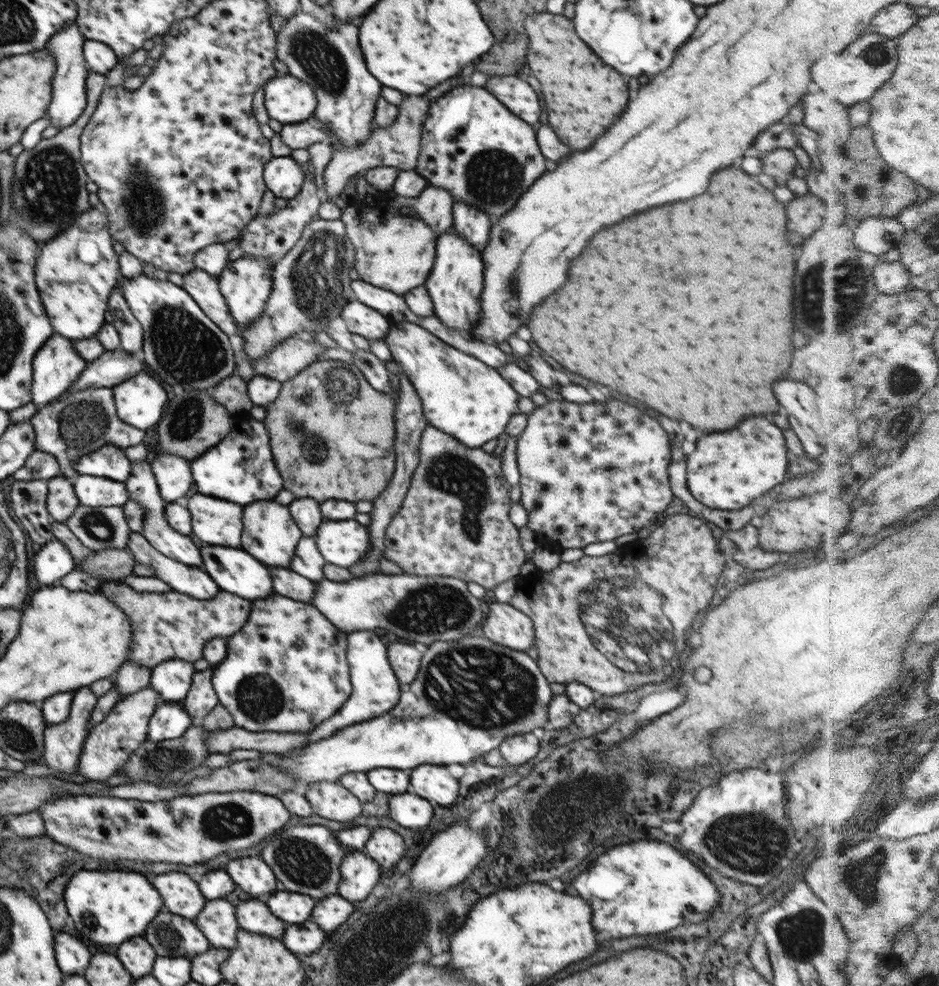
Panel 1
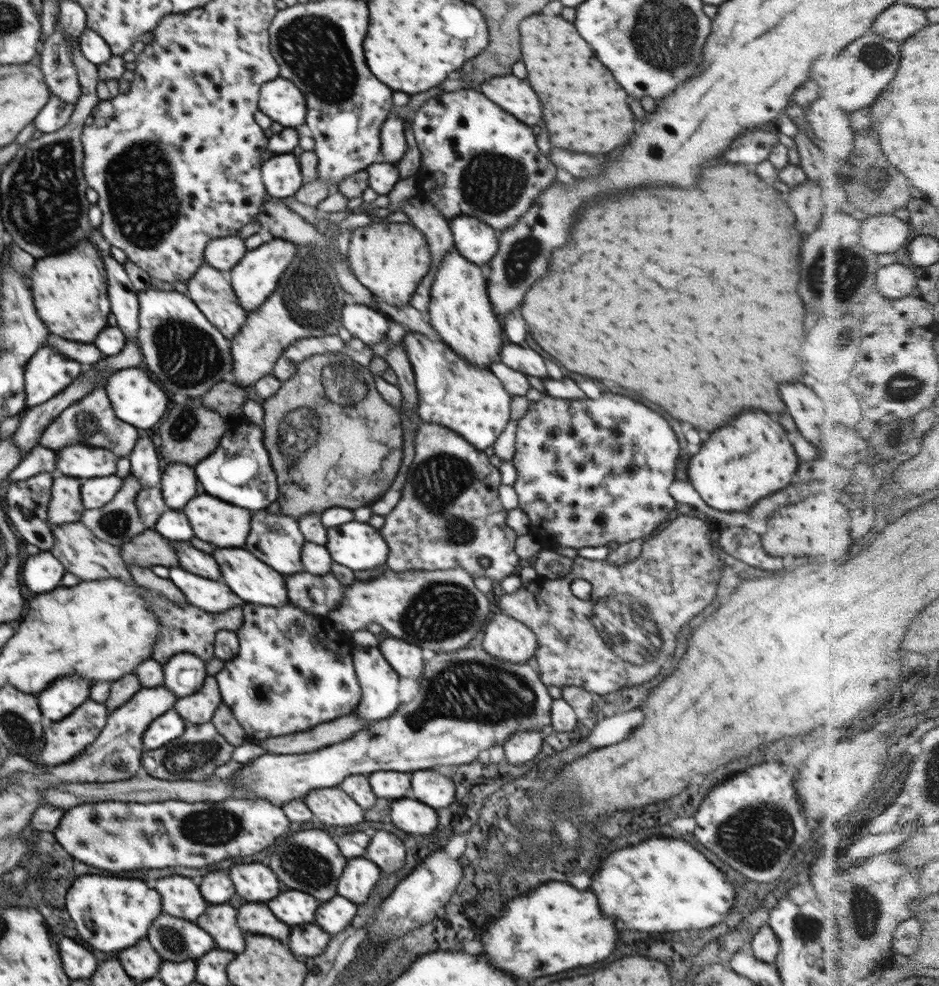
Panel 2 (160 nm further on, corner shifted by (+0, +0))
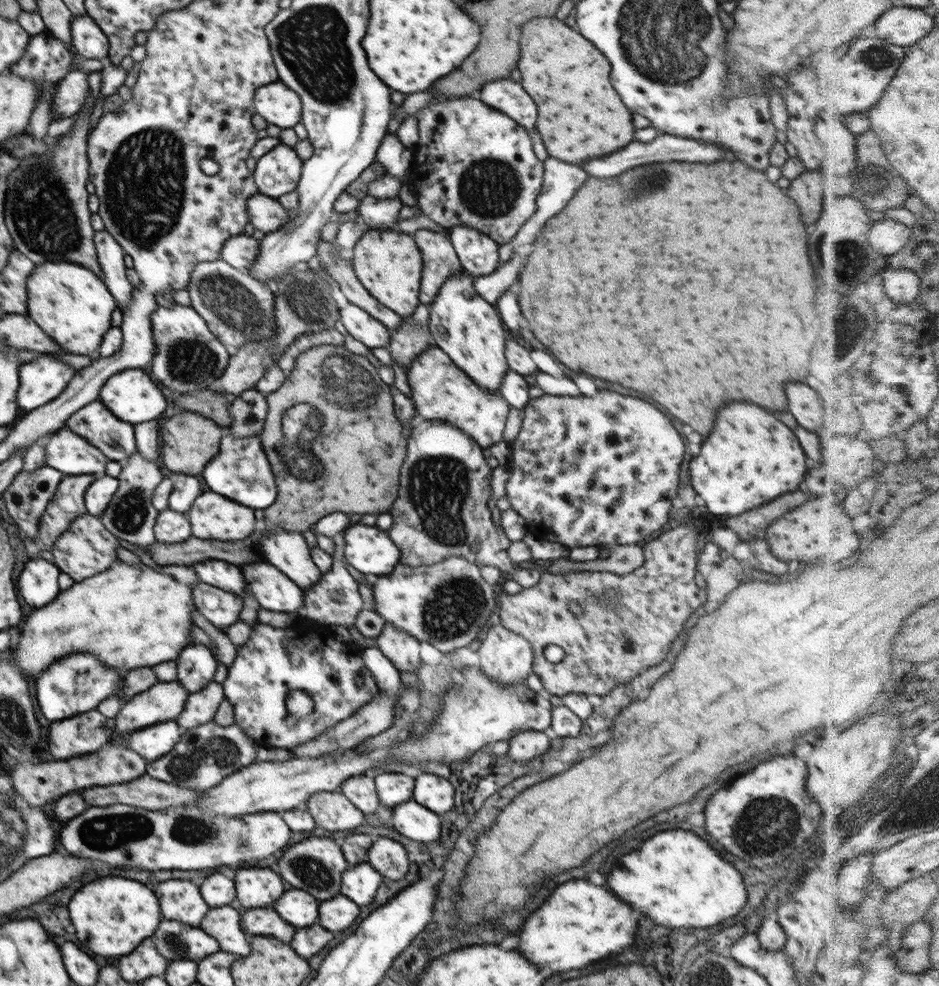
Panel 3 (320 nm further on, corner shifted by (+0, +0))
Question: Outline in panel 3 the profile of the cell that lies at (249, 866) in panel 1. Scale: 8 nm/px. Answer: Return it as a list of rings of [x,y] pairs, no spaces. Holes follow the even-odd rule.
[[[268,868],[238,870],[234,882],[236,882],[236,896],[246,908],[262,908],[274,904],[284,894],[280,876]]]

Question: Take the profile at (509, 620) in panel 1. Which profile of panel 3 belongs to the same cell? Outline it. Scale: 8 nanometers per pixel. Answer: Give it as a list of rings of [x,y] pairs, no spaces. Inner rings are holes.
[[[496,620],[489,624],[486,639],[477,648],[481,671],[491,680],[507,684],[523,684],[533,672],[532,645],[519,634],[504,628]]]

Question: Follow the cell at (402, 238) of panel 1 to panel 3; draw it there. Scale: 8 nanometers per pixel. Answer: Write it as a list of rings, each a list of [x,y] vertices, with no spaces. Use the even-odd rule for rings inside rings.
[[[370,230],[361,236],[352,250],[352,265],[358,281],[381,305],[399,314],[411,317],[419,301],[423,258],[414,238],[399,230]]]

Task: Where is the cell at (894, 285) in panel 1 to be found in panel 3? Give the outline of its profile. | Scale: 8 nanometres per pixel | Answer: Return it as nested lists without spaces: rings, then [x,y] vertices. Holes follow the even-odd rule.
[[[882,266],[884,286],[888,294],[901,303],[912,303],[920,299],[922,280],[914,269],[900,268],[894,270],[891,267]]]

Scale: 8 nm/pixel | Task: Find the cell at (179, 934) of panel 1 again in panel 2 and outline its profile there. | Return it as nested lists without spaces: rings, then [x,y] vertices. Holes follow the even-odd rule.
[[[160,914],[150,928],[150,944],[164,960],[182,962],[214,950],[214,940],[200,926]]]

